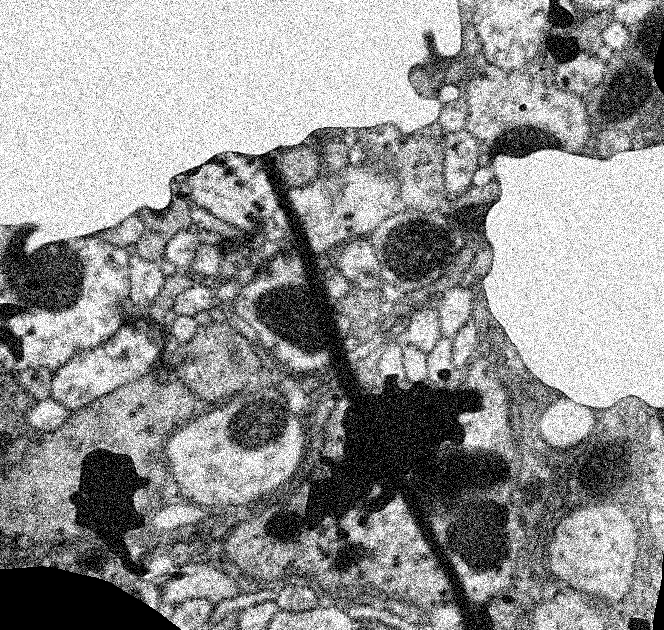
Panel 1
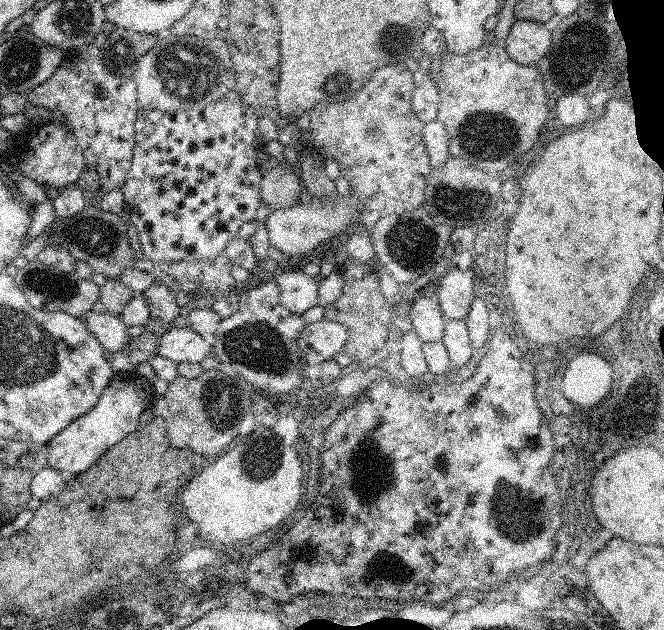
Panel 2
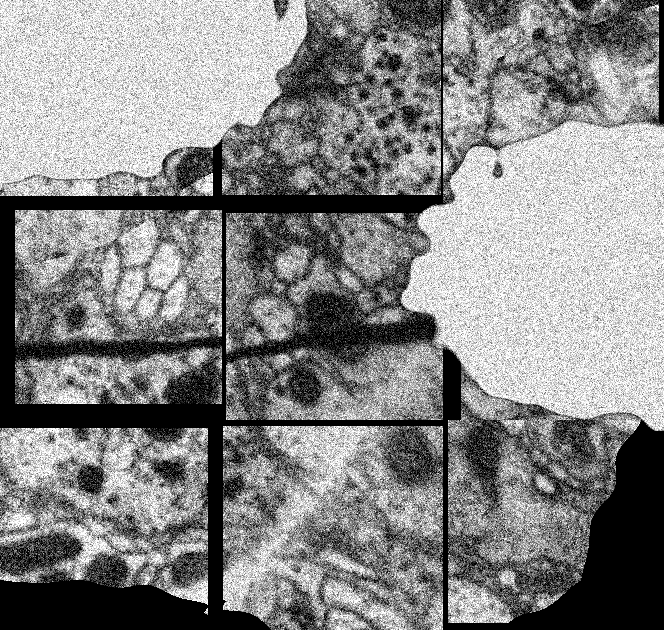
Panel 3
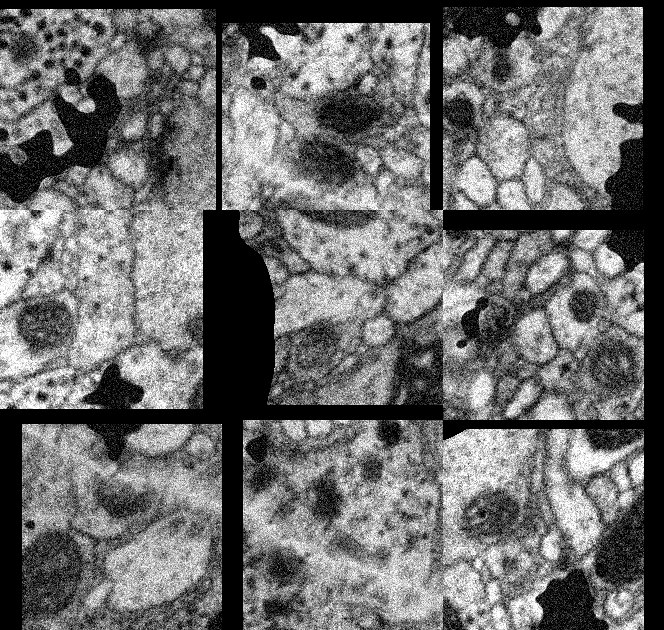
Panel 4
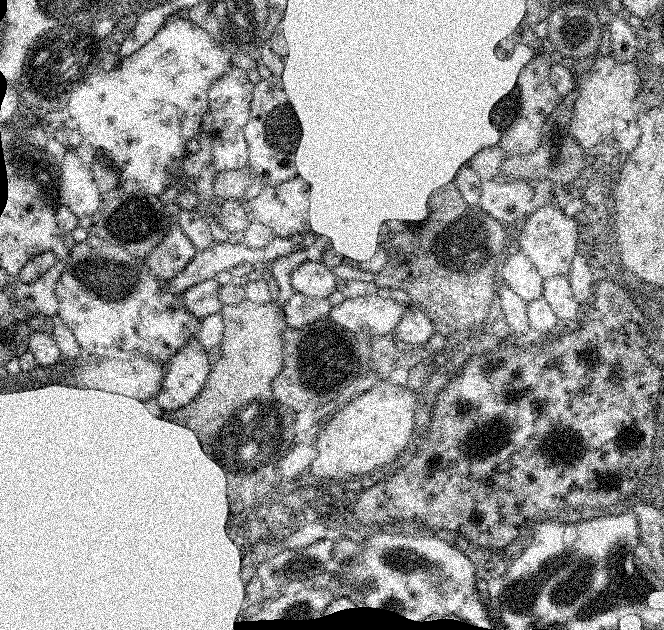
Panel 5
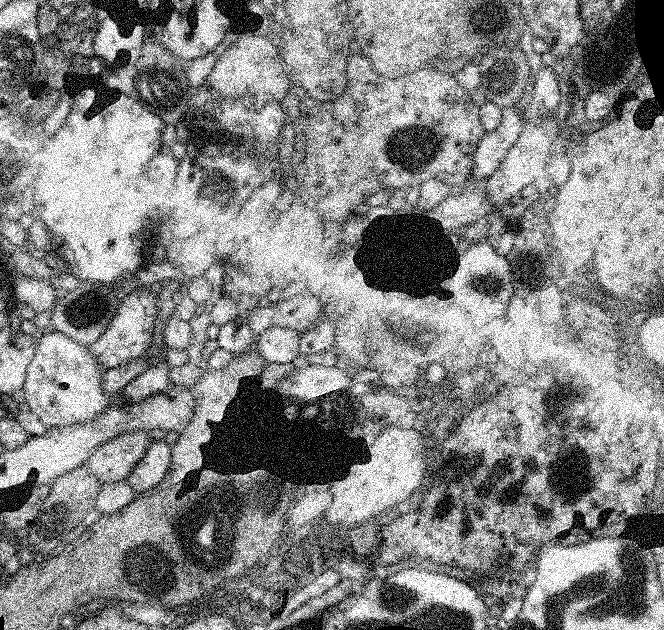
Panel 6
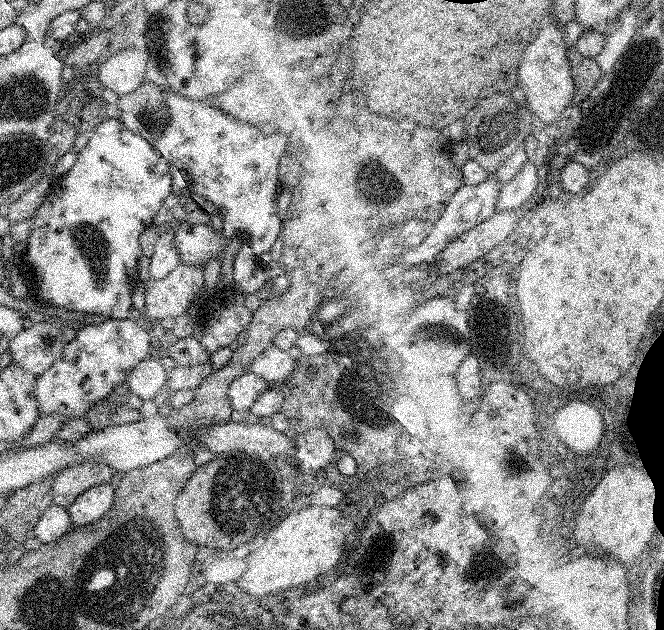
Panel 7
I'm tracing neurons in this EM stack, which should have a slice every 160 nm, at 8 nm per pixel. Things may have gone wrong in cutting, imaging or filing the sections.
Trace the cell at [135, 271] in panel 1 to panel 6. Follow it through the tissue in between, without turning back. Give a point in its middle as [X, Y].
[132, 330]

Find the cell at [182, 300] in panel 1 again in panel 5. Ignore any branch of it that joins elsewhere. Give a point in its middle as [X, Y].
[316, 280]

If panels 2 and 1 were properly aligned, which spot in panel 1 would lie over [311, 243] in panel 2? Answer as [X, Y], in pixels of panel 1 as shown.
[316, 235]

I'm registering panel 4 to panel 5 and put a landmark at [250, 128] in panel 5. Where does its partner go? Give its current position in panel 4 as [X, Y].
[424, 66]

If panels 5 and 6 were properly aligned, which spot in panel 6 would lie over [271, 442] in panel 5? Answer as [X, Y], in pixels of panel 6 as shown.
[274, 497]

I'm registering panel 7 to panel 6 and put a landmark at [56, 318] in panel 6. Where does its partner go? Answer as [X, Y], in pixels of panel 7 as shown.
[19, 339]

